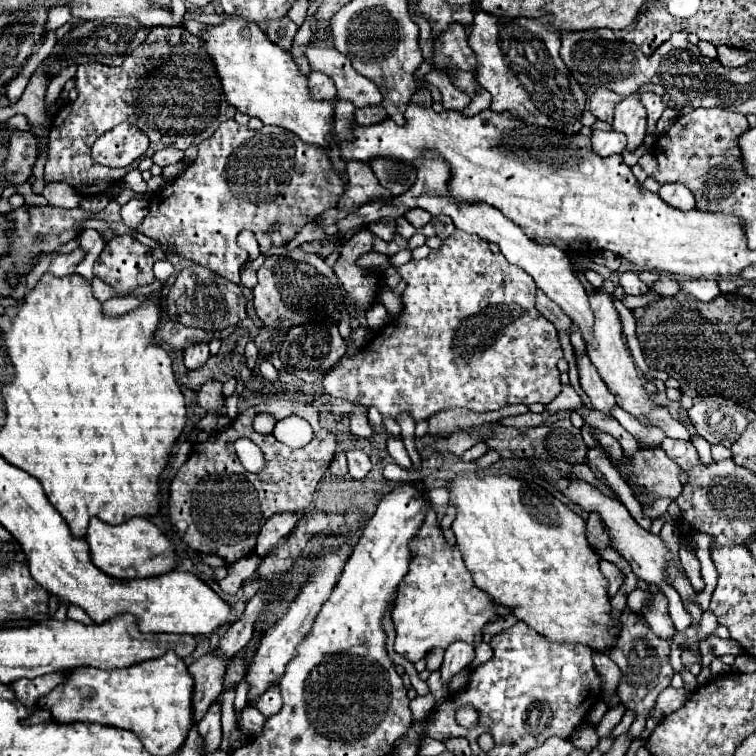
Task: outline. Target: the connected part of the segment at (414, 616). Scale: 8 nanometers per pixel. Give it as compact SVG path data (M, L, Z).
M429 509L419 535L411 541L411 565L397 589L391 613L395 625L395 651L409 663L417 663L433 649L447 649L453 641L481 643L481 631L489 621L497 619L495 605L487 593L475 587L469 569L463 563L457 545L449 545L437 525L433 509Z

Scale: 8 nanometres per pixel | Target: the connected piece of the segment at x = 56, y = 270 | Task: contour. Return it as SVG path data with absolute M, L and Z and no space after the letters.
M75 249L73 253L67 253L67 255L57 255L57 257L49 263L47 273L55 275L55 277L71 275L73 269L77 267L77 263L83 259L83 255L85 255L85 251L81 251L81 249Z

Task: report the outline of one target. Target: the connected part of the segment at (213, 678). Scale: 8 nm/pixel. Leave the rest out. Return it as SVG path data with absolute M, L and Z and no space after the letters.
M207 653L193 665L189 665L189 675L193 677L193 723L199 723L201 717L207 713L209 705L215 703L215 699L221 693L221 679L227 667L227 659L221 659L219 655Z

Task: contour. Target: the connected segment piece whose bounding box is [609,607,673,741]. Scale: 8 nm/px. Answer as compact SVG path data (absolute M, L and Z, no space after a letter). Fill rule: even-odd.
M625 607L623 615L621 615L621 633L619 633L615 649L609 651L609 657L621 669L621 681L617 685L617 695L627 709L637 713L637 719L633 721L633 725L629 729L631 741L635 741L639 737L639 733L645 729L647 711L655 705L657 695L665 687L669 687L669 683L673 679L673 669L669 663L669 649L671 649L671 643L667 639L659 639L649 629L649 625L639 619L637 613L633 613L633 611L629 611L629 607Z

